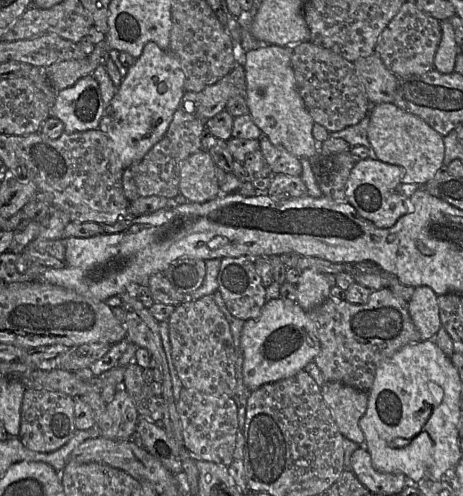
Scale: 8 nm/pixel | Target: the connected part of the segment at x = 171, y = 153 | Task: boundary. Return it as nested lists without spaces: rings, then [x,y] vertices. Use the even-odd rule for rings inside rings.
[[[180,104],[162,139],[147,152],[142,160],[130,167],[139,196],[159,196],[176,200],[177,196],[180,196],[181,163],[192,154],[202,150],[202,138],[205,133],[205,123],[194,114],[184,111]]]

